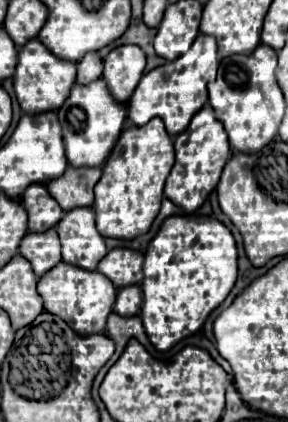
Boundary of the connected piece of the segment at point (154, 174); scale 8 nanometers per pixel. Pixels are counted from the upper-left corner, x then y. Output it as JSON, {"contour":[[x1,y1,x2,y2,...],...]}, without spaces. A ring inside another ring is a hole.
{"contour":[[152,118,146,126,128,126,120,134,112,154,104,164,102,178,94,188,94,212,98,232,108,238,124,240,146,234,160,210,164,182,170,174,172,164,174,146,160,118]]}

